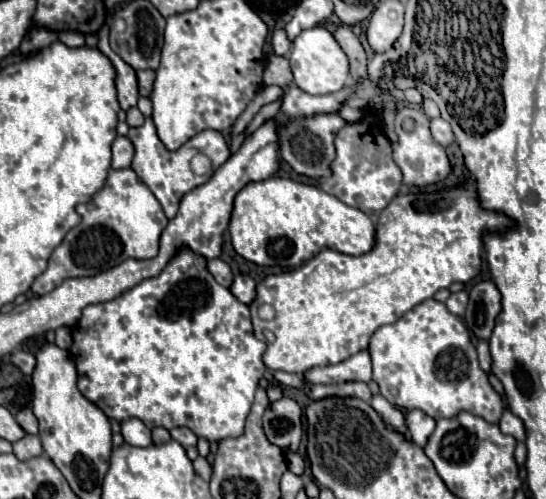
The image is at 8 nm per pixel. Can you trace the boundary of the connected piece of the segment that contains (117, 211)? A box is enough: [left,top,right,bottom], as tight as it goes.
[31,169,167,295]

